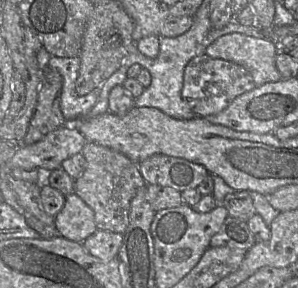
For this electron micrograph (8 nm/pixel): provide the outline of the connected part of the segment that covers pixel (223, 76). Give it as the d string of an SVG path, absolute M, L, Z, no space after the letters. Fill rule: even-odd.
M203 54L194 57L186 65L181 95L196 116L205 118L221 112L236 97L255 87L253 77L245 67Z

